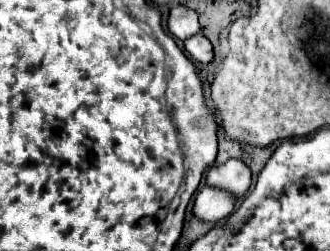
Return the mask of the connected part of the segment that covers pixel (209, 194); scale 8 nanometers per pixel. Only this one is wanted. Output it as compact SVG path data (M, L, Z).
M205 185L195 197L193 215L201 221L217 223L233 213L235 203L237 203L237 199L233 195L229 195L229 191Z

